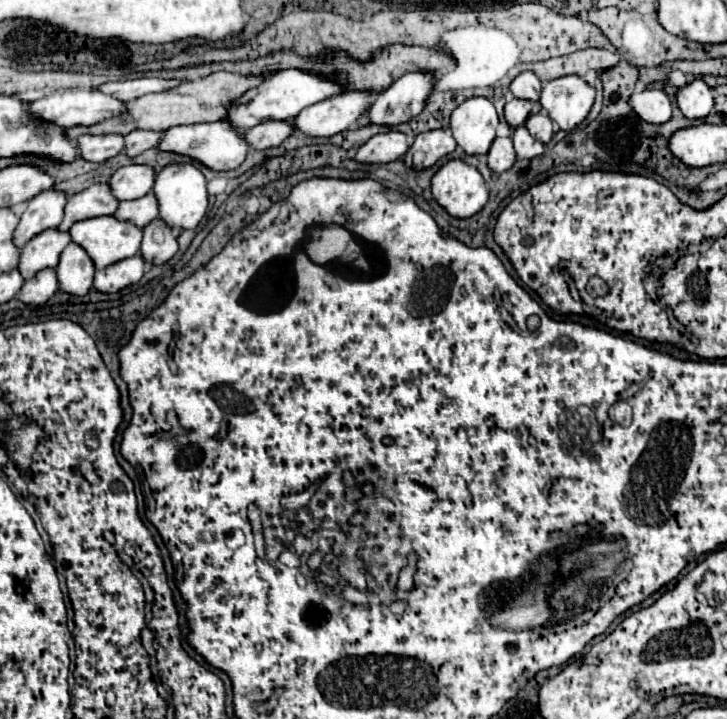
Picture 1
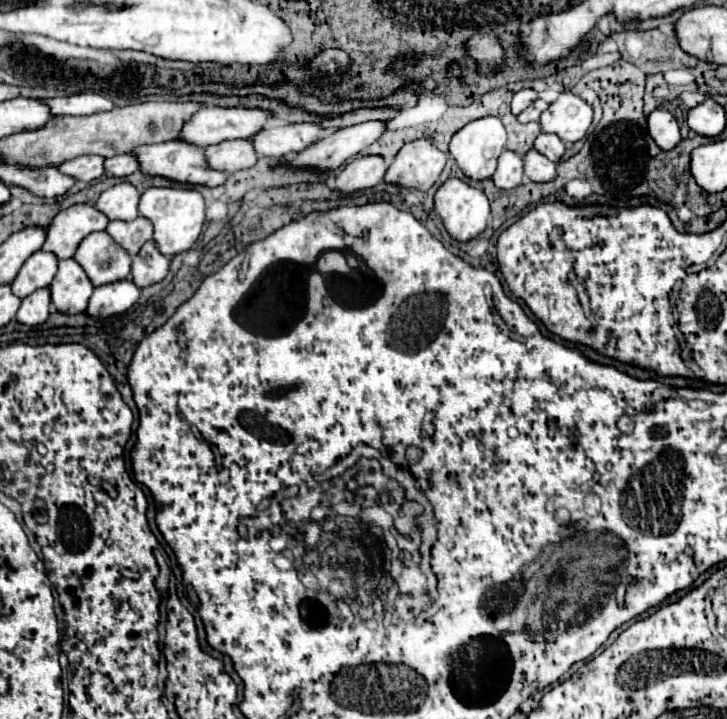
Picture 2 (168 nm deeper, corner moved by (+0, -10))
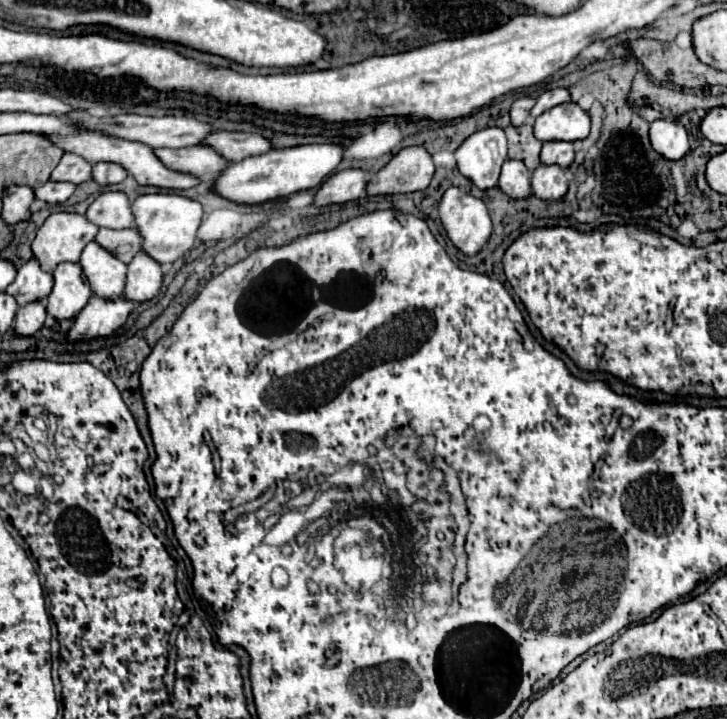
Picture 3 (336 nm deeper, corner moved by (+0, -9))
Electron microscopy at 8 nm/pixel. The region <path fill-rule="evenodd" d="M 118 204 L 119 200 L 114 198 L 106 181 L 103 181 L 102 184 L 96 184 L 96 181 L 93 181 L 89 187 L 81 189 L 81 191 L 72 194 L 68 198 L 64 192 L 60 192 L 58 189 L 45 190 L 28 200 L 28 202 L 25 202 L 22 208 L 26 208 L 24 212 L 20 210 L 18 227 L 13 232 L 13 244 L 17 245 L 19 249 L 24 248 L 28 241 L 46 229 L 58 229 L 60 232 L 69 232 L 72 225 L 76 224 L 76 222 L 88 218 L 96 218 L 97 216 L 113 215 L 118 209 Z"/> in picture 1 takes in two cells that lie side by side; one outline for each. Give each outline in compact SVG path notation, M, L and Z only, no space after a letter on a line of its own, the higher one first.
M93 181L89 187L69 196L62 223L57 226L60 232L69 232L76 222L97 216L110 216L118 209L119 200L110 192L109 184Z
M58 189L45 190L25 202L20 210L18 227L13 232L13 244L19 249L46 229L57 229L62 223L67 196Z

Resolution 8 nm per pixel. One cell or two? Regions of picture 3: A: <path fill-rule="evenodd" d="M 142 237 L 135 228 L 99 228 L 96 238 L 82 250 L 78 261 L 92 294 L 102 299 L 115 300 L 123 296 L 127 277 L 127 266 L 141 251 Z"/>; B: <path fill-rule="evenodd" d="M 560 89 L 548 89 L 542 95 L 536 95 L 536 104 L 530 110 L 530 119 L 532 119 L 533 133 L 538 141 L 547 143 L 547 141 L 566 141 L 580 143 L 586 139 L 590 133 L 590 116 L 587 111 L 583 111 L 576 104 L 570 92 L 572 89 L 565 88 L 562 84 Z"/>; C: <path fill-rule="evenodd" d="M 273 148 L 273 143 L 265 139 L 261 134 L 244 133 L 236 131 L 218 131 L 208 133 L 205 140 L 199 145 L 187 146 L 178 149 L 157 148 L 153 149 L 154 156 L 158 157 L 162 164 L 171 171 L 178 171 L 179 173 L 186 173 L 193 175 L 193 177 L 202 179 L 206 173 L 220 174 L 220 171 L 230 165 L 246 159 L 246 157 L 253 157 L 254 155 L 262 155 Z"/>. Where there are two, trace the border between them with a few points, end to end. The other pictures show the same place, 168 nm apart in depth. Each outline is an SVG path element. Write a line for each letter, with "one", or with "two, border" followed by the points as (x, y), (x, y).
A: two, border (92, 240), (95, 240), (127, 265)
B: two, border (572, 99), (548, 108), (533, 120)
C: two, border (201, 144), (206, 144), (230, 162)

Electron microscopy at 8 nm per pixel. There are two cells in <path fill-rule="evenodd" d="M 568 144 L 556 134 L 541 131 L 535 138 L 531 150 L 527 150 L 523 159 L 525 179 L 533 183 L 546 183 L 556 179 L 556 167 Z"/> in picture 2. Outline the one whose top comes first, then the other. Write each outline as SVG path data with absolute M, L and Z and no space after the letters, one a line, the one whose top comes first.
M541 131L539 136L535 138L533 147L535 150L538 150L542 156L546 156L548 160L558 163L562 155L564 155L564 151L568 147L568 144L560 140L556 134L549 134Z
M532 147L531 150L527 150L523 159L523 173L525 179L533 183L546 183L556 179L557 164L542 156L538 150Z

